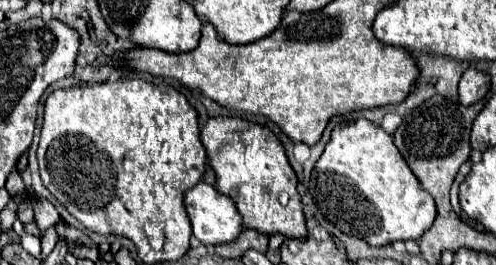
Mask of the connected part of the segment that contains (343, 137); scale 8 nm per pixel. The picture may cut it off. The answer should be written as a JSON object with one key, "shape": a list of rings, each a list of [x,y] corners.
{"shape":[[[367,119],[335,125],[329,143],[311,173],[309,193],[313,195],[313,201],[325,215],[325,219],[331,221],[339,231],[379,247],[393,241],[417,239],[433,225],[433,219],[437,215],[435,201],[419,187],[419,181],[413,177],[405,159],[393,145],[393,137]]]}

